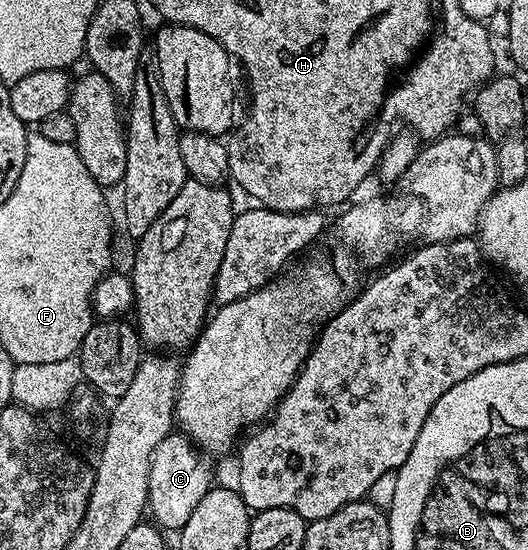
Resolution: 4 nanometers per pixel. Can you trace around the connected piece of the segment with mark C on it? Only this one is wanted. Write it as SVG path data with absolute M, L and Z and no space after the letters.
M173 433L158 441L158 449L154 449L150 461L147 505L155 526L165 532L176 533L186 525L186 521L190 521L190 513L194 513L198 501L202 501L202 497L206 497L214 485L207 462L209 460L201 454L196 444L183 433Z

